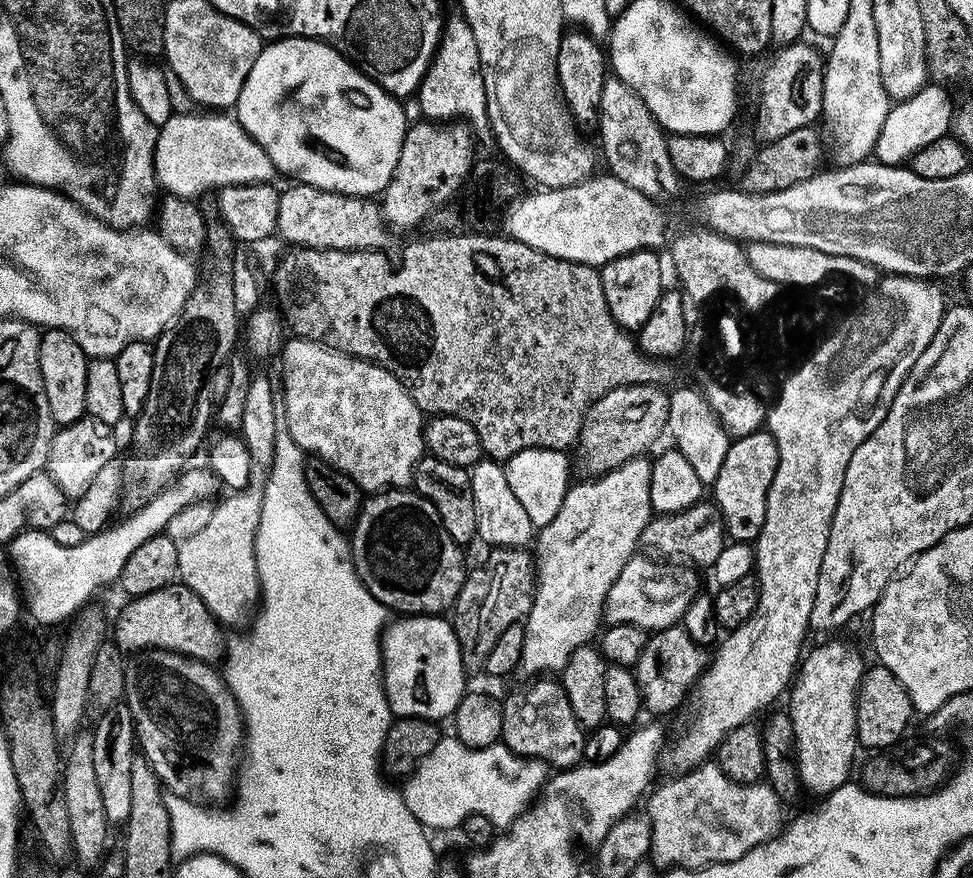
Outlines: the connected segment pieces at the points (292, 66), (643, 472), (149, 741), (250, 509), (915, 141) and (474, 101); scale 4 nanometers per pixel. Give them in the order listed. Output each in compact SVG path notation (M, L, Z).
M289 36L263 45L261 53L258 54L258 62L254 62L254 67L250 69L250 74L242 86L242 94L238 94L238 102L234 105L234 116L240 121L240 125L252 135L254 142L258 142L258 146L262 146L266 154L270 154L270 162L274 162L277 173L284 175L285 172L286 175L293 176L291 178L293 181L309 184L327 192L341 192L344 196L372 198L383 193L384 188L390 182L394 174L394 166L398 166L398 154L402 150L404 133L410 127L410 120L404 117L404 108L400 104L403 103L397 97L382 90L382 86L378 86L331 44L323 40L307 40L305 36Z
M639 458L626 462L621 468L612 469L603 476L595 478L584 478L581 484L573 483L569 487L562 498L561 509L558 510L552 521L548 525L539 529L538 535L534 540L534 571L536 574L536 582L532 594L532 605L528 611L526 619L523 621L524 626L524 645L522 646L522 658L520 659L519 671L525 672L525 677L536 678L541 674L558 674L566 666L566 662L570 662L572 655L580 648L585 647L589 643L588 640L597 635L598 629L602 624L604 614L604 603L606 602L606 594L610 590L610 586L614 582L614 578L618 578L618 574L622 574L622 566L626 566L626 562L631 556L637 555L638 545L640 544L640 535L642 530L646 530L648 521L652 519L654 513L652 503L650 502L650 474L652 473L652 460L648 458Z
M145 650L127 661L124 687L124 700L133 715L136 729L135 743L148 759L161 785L173 796L200 801L208 806L216 806L229 799L230 789L238 776L236 751L239 748L241 751L246 736L238 702L223 675L214 669L211 663L193 660L176 652Z
M252 482L248 487L226 496L228 497L220 505L217 503L213 507L210 523L201 532L194 534L194 538L186 538L186 542L178 545L179 579L205 603L212 615L224 626L236 624L248 611L251 613L257 607L260 598L260 575L256 565L256 531L262 514L264 489L259 483Z
M936 82L925 84L918 94L914 94L909 100L893 103L888 109L886 122L882 122L882 134L878 134L875 159L882 164L903 165L911 161L923 147L949 135L952 127L952 113L954 103L948 97L947 87Z
M449 15L444 22L444 34L436 47L436 56L426 70L418 89L423 115L433 122L464 121L477 137L488 136L488 103L484 75L478 58L478 42L464 21L463 15Z

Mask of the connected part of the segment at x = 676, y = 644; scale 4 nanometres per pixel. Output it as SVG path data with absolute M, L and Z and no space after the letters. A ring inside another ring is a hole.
M682 626L661 628L648 637L646 650L635 666L636 681L643 707L656 716L668 716L684 699L689 699L697 680L710 663L710 652L700 641L690 638Z

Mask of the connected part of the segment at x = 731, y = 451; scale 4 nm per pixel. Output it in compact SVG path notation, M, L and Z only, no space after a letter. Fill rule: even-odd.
M767 430L737 436L729 443L726 458L722 461L722 470L718 470L718 478L710 485L710 492L713 492L711 495L714 497L714 503L724 519L724 531L733 541L752 542L760 535L762 522L766 522L766 498L770 494L770 486L778 470L779 457L778 446L772 433Z

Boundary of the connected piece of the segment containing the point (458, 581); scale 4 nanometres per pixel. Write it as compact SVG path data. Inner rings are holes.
M385 490L369 495L350 529L350 547L358 578L393 613L447 613L464 585L466 567L461 545L446 534L438 510L415 490Z

